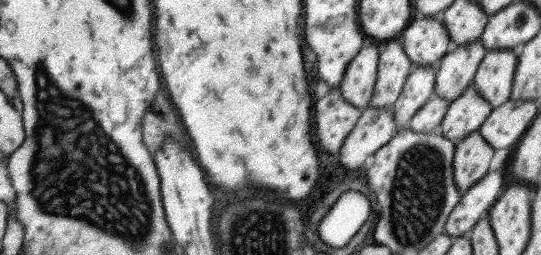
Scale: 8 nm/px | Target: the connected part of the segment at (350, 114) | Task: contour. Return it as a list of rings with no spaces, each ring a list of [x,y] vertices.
[[[338,87],[331,88],[328,94],[318,98],[314,103],[314,135],[318,139],[320,149],[336,153],[361,112],[361,108],[344,101]]]

